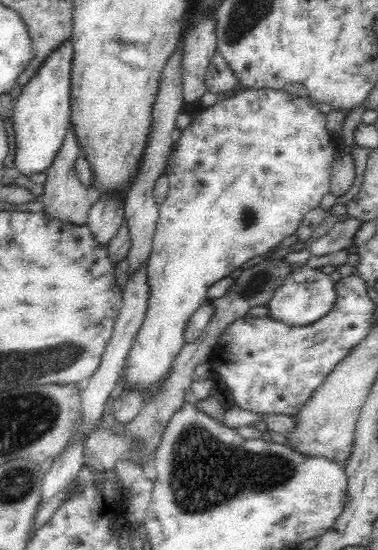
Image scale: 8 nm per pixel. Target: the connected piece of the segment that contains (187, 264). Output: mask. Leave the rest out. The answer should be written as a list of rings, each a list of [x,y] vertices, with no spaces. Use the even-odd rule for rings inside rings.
[[[248,89],[236,93],[230,99],[217,101],[215,105],[210,107],[203,107],[201,111],[196,113],[195,119],[182,131],[182,135],[178,142],[175,143],[175,149],[168,159],[168,166],[166,169],[166,177],[168,178],[168,193],[165,200],[158,204],[158,222],[157,229],[153,239],[153,245],[146,265],[142,265],[140,269],[132,272],[128,278],[126,287],[123,291],[123,304],[120,308],[117,320],[115,321],[115,328],[112,337],[107,341],[102,359],[100,369],[92,374],[92,377],[81,388],[81,404],[83,407],[83,422],[79,425],[77,434],[73,437],[71,444],[61,453],[61,456],[53,459],[47,473],[43,477],[42,485],[40,485],[40,503],[38,508],[50,501],[56,494],[59,494],[68,484],[74,481],[80,467],[84,464],[84,440],[82,437],[86,433],[92,431],[92,427],[98,425],[98,419],[104,415],[104,403],[108,401],[111,391],[114,389],[120,375],[123,374],[127,387],[139,387],[148,391],[148,397],[154,387],[158,387],[158,383],[162,381],[162,377],[168,375],[169,370],[172,368],[172,361],[178,355],[178,351],[182,349],[184,343],[184,327],[188,323],[190,316],[208,300],[208,288],[220,278],[226,276],[233,276],[235,271],[240,269],[242,263],[252,259],[253,257],[263,257],[266,253],[271,253],[274,249],[280,247],[282,242],[289,236],[297,233],[297,230],[306,215],[310,210],[319,207],[320,201],[326,193],[330,191],[330,178],[332,175],[332,163],[336,161],[336,153],[338,153],[339,146],[337,136],[333,135],[326,129],[327,117],[324,113],[320,112],[314,100],[309,97],[293,97],[282,89]]]

